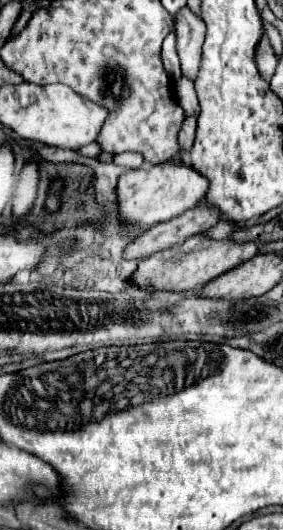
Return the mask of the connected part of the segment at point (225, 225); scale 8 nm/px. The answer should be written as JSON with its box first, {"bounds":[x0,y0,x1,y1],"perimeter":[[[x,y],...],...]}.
{"bounds":[202,220,234,240],"perimeter":[[[220,220],[218,224],[214,224],[212,228],[208,228],[202,234],[206,234],[208,238],[214,238],[214,240],[224,240],[224,238],[228,238],[232,234],[232,230],[234,230],[234,224],[226,222],[226,220]]]}

